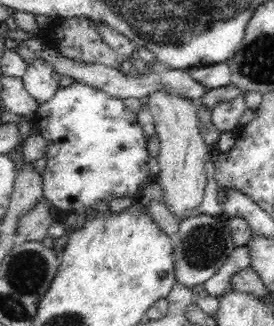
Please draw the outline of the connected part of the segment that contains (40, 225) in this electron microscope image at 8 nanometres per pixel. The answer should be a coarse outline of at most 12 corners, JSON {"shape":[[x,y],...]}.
{"shape":[[46,198],[18,223],[20,242],[42,241],[54,222]]}

